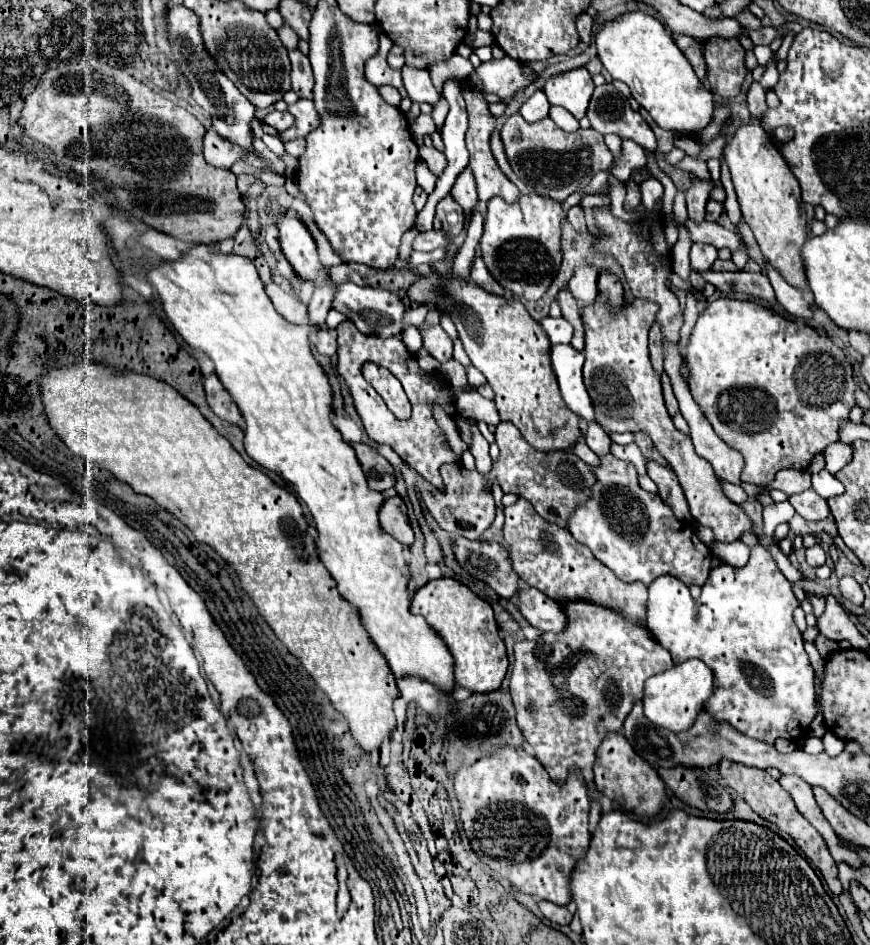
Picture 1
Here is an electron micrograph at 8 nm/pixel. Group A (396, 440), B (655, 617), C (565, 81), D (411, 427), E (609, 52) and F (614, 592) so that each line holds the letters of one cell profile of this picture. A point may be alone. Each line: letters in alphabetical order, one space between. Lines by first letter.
A D
B
C
E
F

